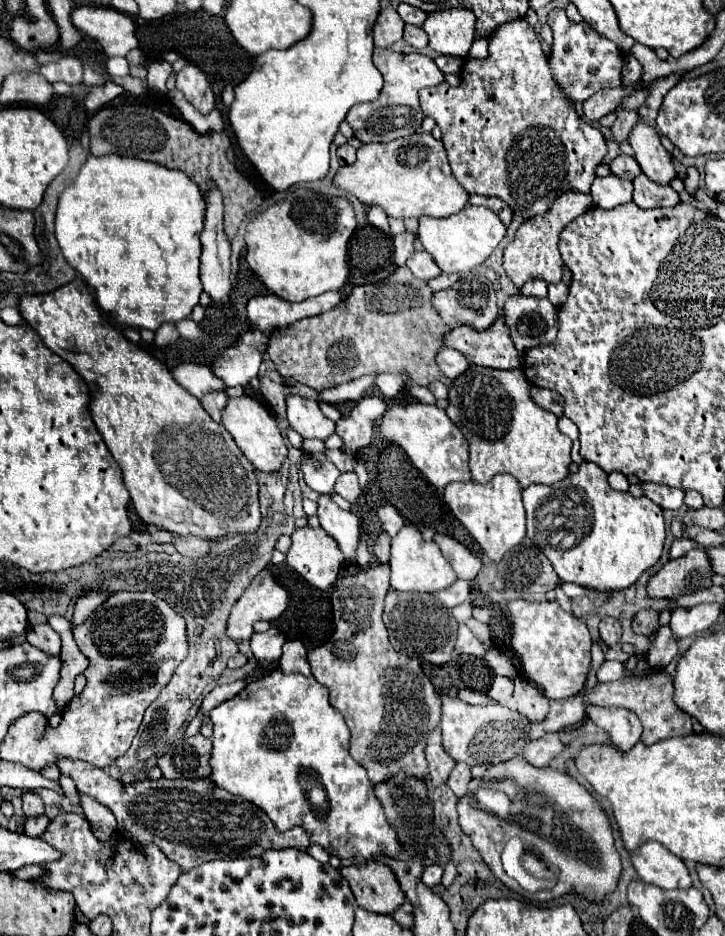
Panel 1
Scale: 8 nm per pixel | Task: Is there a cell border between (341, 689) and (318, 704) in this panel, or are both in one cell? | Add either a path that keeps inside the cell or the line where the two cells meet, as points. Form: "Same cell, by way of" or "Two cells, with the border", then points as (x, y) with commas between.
Two cells, with the border (312, 675), (322, 686), (328, 688), (330, 704), (344, 715), (351, 732), (349, 747), (351, 757), (360, 762), (366, 769)

